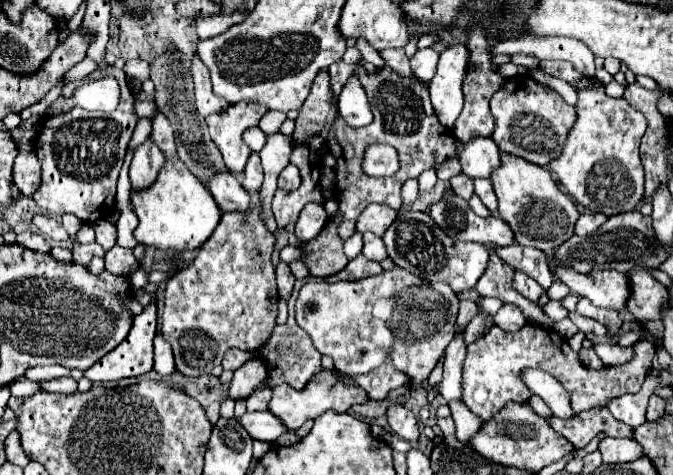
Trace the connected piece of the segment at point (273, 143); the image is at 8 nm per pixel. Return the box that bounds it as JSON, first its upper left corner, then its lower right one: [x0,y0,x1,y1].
[260,132,294,234]

